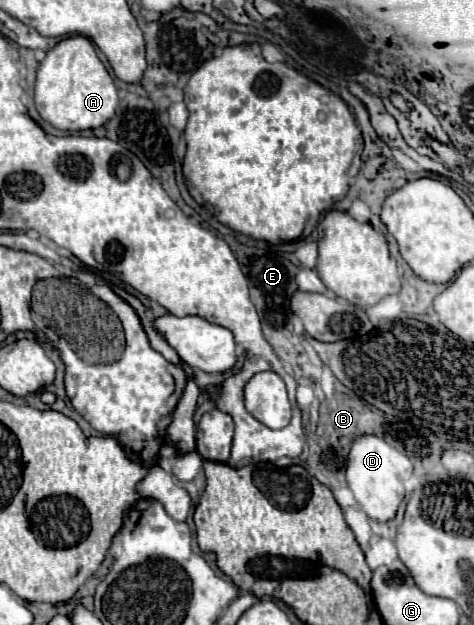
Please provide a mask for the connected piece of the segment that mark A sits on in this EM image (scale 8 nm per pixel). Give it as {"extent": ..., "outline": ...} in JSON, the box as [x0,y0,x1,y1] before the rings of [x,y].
{"extent":[34,36,118,130],"outline":[[[68,36],[60,40],[50,52],[46,52],[46,58],[42,60],[36,74],[34,102],[38,114],[58,130],[94,130],[104,126],[114,116],[118,106],[118,90],[112,76],[100,62],[94,44],[84,36]]]}

